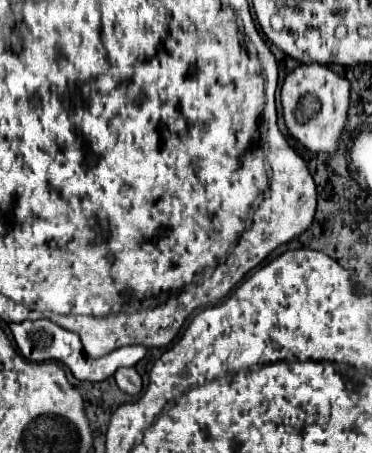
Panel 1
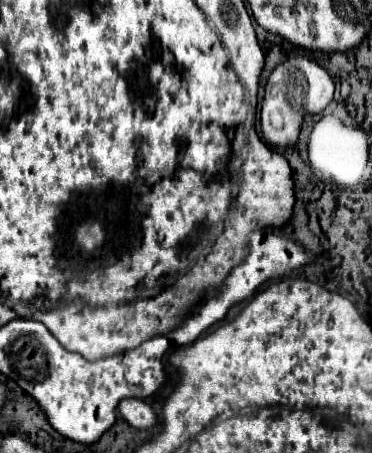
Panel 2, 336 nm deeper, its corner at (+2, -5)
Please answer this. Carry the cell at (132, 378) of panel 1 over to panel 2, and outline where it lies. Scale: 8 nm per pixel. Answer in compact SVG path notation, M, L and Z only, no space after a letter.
M124 398L124 402L118 404L118 410L122 414L122 418L132 424L134 428L150 428L156 424L156 414L154 410L140 398Z

